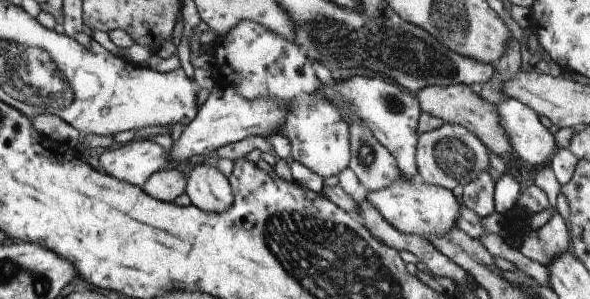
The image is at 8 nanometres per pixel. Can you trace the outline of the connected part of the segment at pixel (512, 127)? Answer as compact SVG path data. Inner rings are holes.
M514 98L504 99L497 107L498 121L520 159L532 165L549 165L559 149L554 135L541 123L540 116Z

